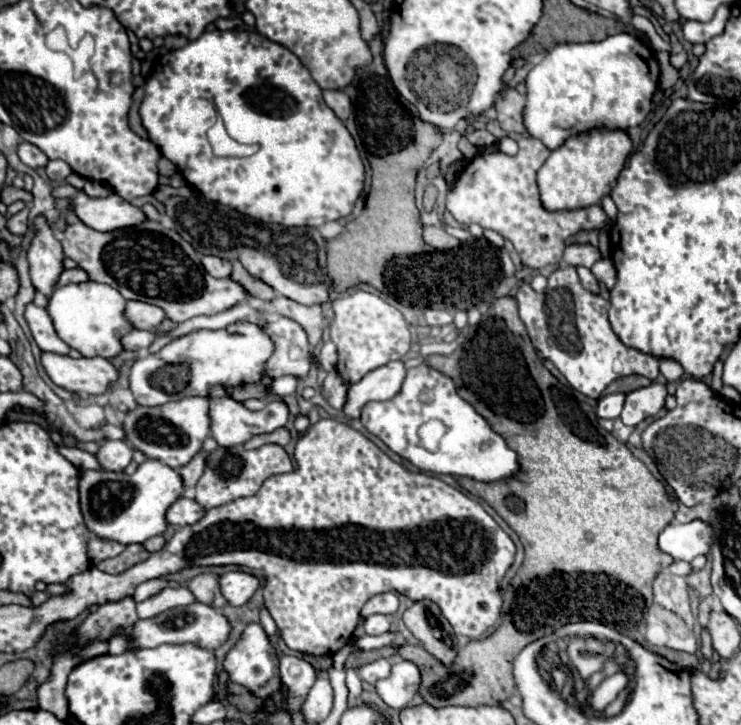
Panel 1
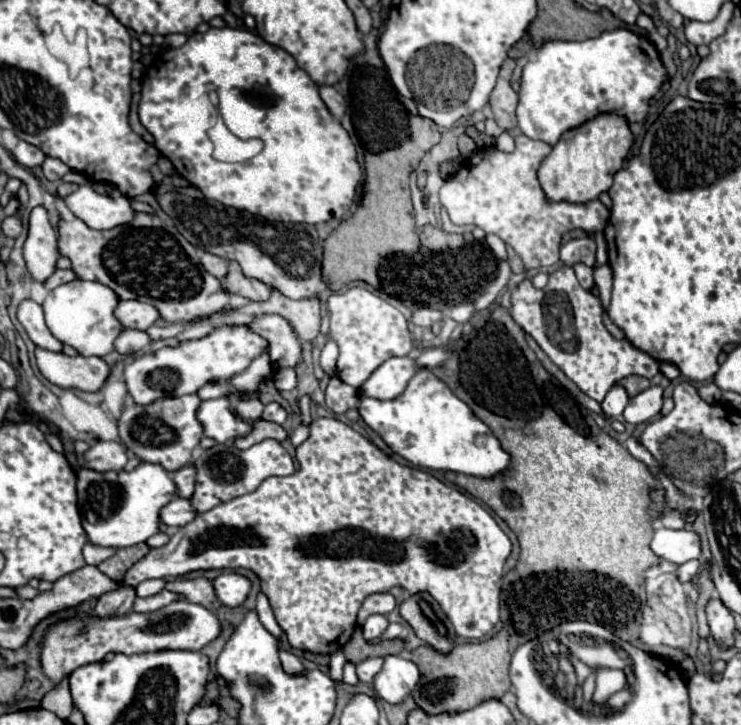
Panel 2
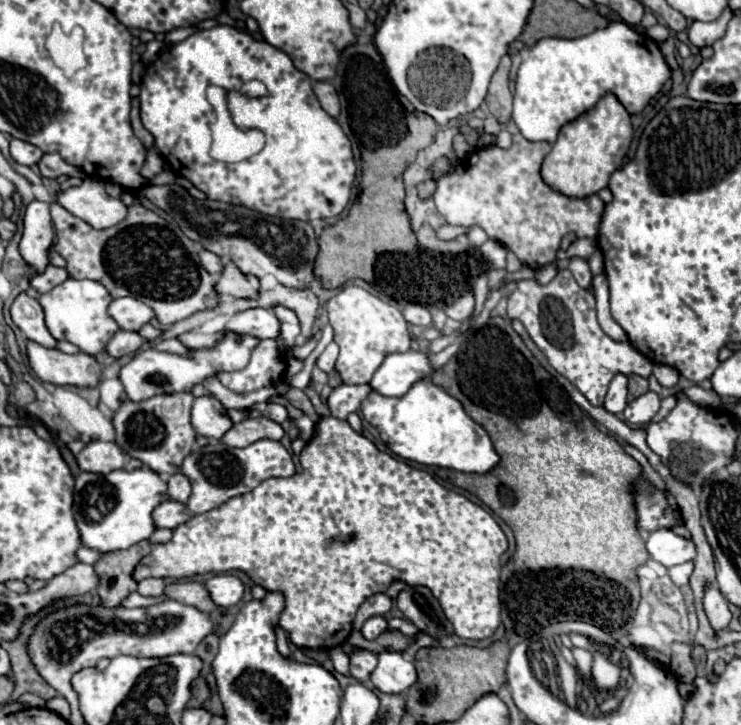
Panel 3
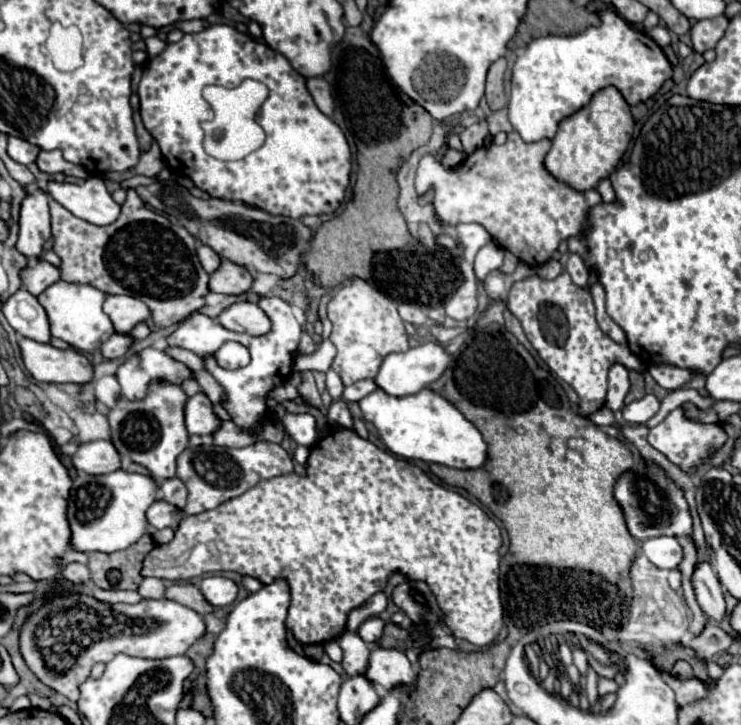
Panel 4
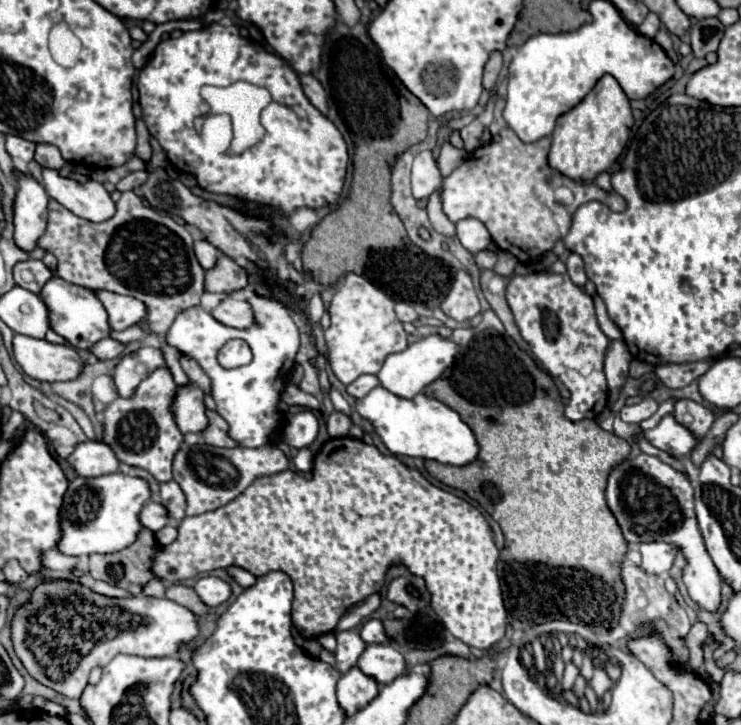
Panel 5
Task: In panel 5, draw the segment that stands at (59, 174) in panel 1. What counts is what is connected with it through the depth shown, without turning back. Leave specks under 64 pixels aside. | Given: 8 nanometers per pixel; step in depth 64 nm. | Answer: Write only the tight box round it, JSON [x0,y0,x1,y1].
[34,144,66,170]

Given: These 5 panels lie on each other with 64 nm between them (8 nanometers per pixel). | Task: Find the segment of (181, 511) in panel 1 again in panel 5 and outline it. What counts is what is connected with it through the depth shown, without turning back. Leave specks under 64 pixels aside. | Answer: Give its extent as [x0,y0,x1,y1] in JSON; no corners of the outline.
[140,500,170,532]

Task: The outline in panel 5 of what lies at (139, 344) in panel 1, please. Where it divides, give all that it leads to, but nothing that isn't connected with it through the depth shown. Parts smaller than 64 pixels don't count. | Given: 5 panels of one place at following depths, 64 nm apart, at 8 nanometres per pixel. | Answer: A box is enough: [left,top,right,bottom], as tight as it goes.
[92,338,124,360]

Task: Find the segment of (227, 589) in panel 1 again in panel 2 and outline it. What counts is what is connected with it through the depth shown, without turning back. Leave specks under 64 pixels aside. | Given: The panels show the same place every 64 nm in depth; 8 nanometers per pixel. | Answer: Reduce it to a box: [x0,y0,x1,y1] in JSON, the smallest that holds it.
[212,572,250,608]

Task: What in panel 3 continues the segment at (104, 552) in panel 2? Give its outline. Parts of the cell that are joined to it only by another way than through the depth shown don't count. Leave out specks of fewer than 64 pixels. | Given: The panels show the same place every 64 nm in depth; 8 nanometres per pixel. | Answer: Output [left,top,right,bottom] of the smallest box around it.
[76,546,102,564]

